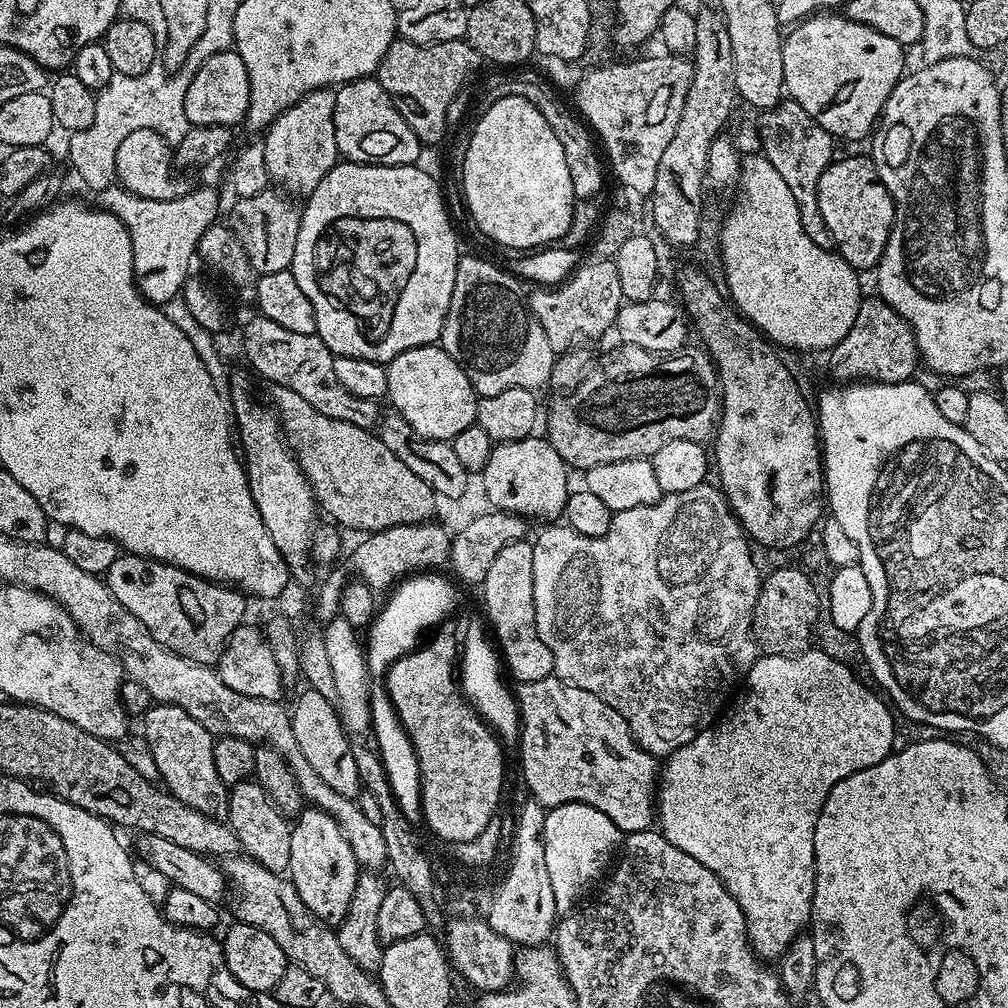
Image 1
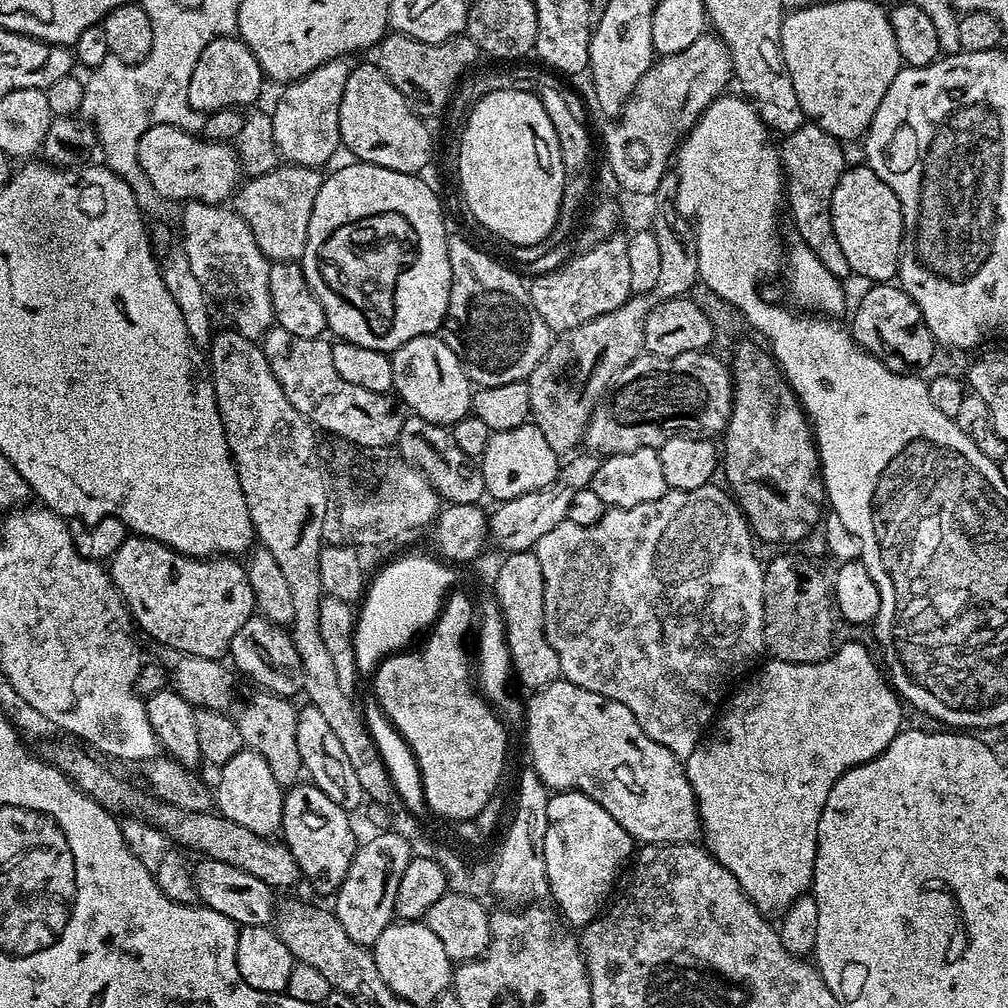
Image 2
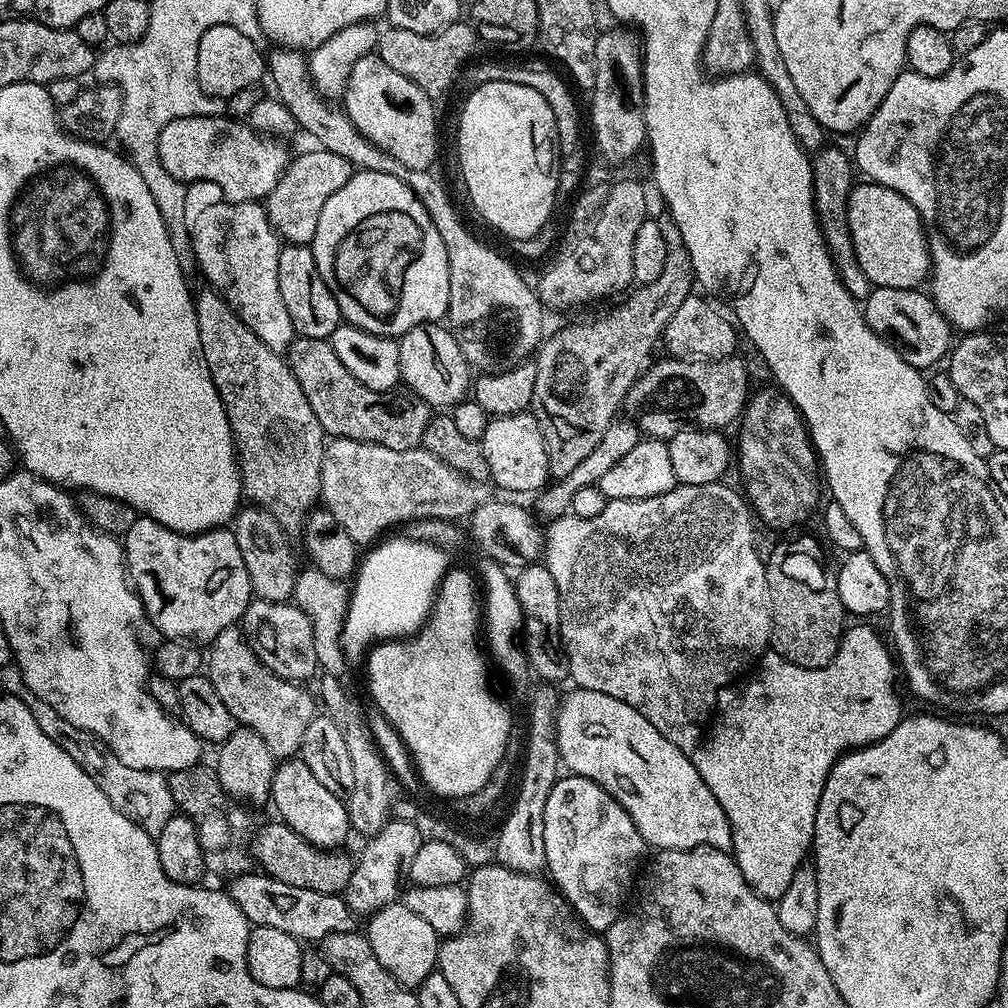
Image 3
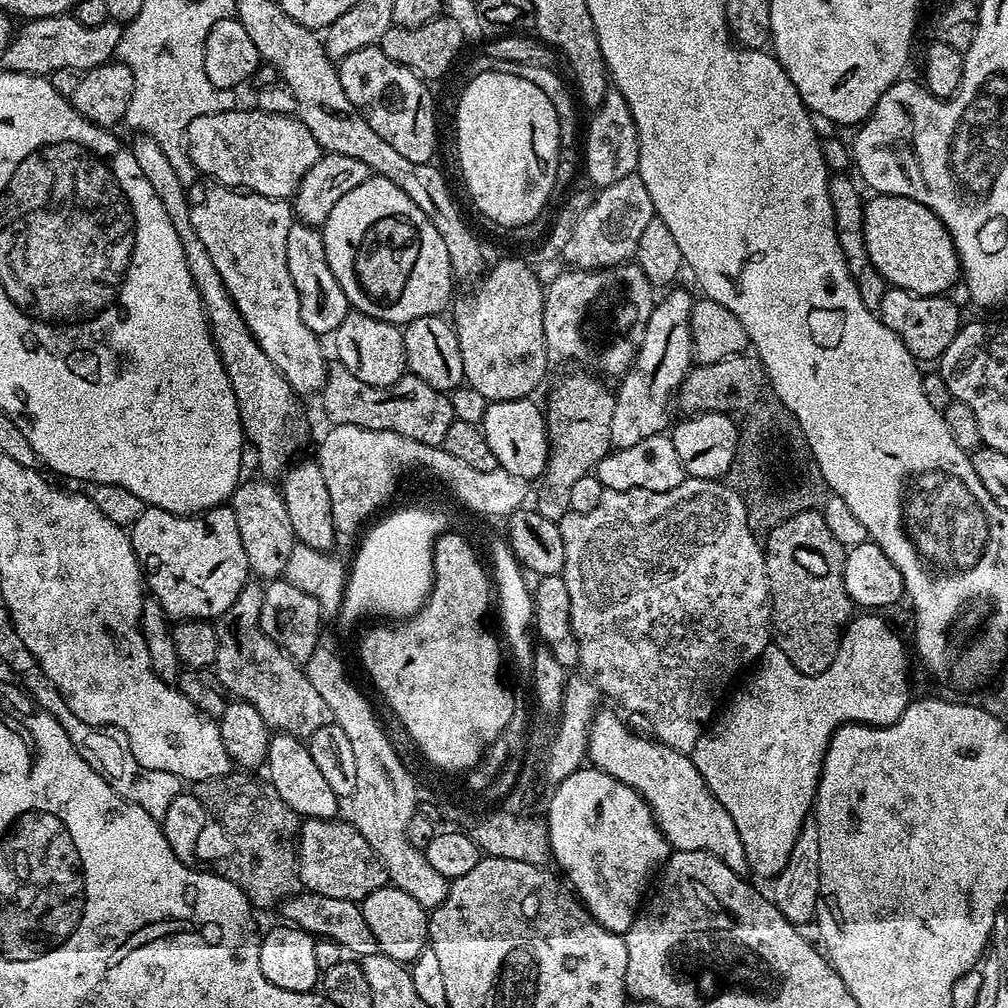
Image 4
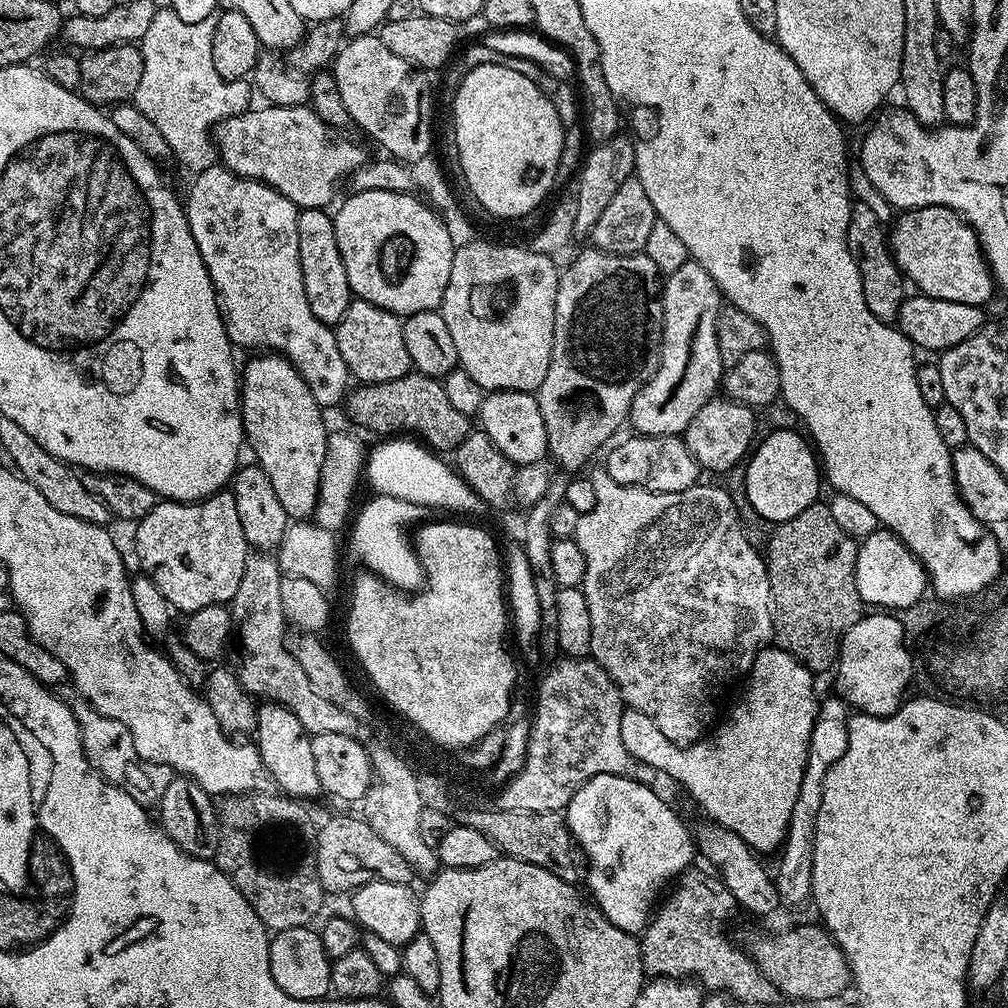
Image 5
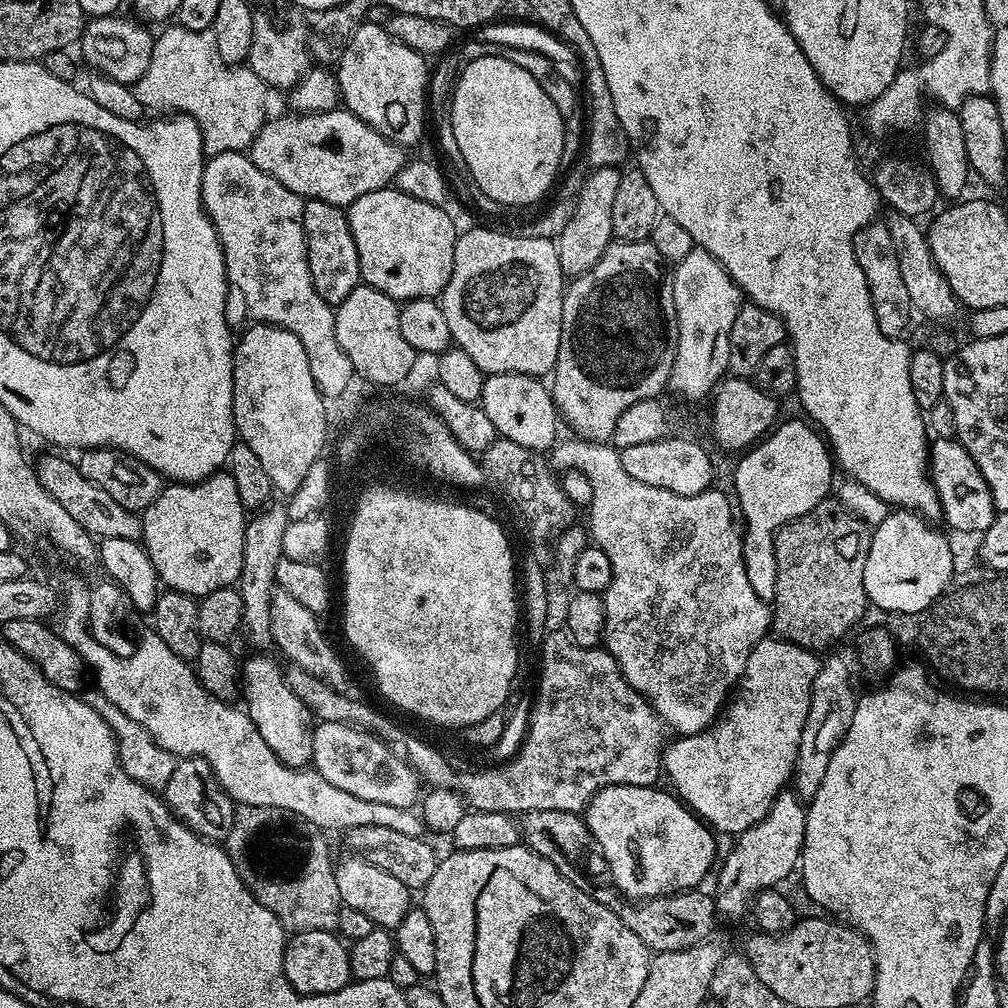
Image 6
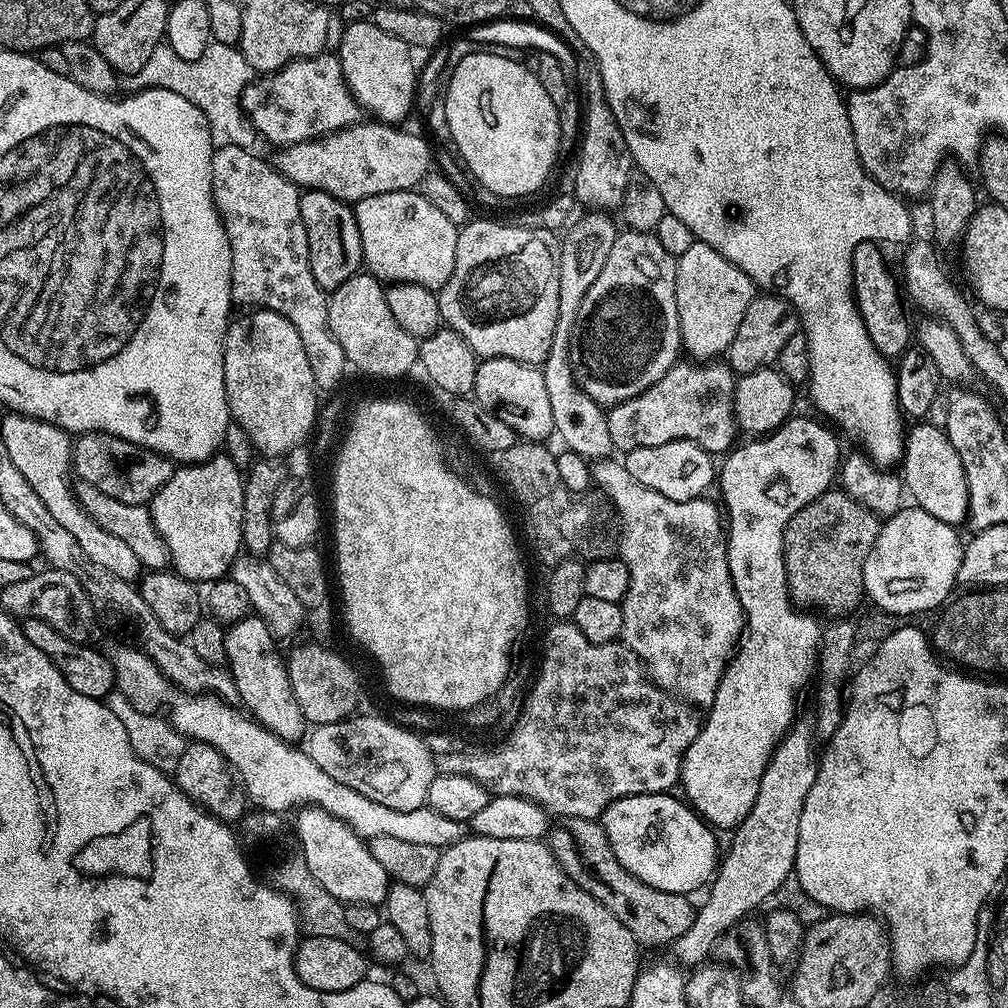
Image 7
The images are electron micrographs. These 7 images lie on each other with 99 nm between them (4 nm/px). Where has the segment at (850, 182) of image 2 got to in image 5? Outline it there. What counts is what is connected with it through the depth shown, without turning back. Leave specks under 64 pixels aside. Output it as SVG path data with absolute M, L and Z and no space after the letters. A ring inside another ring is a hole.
M925 204L923 208L909 208L901 211L890 224L890 249L892 259L903 272L905 281L909 285L916 284L917 293L949 302L981 306L987 305L987 300L991 298L992 292L994 293L992 272L980 248L980 239L970 224L946 206Z

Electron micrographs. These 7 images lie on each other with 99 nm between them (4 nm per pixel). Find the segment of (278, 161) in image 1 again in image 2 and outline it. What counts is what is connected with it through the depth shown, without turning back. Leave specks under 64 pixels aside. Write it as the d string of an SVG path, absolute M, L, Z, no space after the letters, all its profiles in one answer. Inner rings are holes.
M347 59L331 60L306 74L301 80L291 81L276 100L276 109L270 115L274 122L274 142L287 163L307 168L323 169L324 163L341 147L338 114L342 106L342 93L346 78L353 65Z

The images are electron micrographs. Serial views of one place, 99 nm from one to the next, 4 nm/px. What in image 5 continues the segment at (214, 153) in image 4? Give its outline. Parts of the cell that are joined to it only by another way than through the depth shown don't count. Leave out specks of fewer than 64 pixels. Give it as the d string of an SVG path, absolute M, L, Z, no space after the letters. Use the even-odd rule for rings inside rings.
M299 104L298 106L282 106L281 108L275 106L260 106L264 108L253 107L251 110L244 112L240 116L231 116L226 118L221 124L215 125L214 128L214 143L218 153L219 163L223 164L225 168L230 169L234 174L245 176L251 180L261 180L262 183L270 185L272 188L278 190L278 194L282 194L286 198L290 198L290 202L294 202L297 208L323 208L329 207L328 203L336 196L336 187L339 186L340 180L347 181L357 170L366 163L366 156L364 156L364 148L356 140L351 140L348 136L343 136L345 133L339 128L334 128L332 125L322 122L322 118L314 111L311 106Z

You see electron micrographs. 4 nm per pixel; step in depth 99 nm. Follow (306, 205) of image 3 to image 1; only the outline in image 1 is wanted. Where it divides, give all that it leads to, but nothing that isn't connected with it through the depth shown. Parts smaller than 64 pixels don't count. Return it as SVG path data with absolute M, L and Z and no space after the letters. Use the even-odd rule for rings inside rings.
M269 190L254 194L254 198L236 198L231 201L232 213L226 220L238 242L242 242L242 250L246 250L246 258L253 273L287 272L294 262L294 246L298 242L301 209L297 205L295 208L291 199L288 201L283 198L288 199L279 191Z

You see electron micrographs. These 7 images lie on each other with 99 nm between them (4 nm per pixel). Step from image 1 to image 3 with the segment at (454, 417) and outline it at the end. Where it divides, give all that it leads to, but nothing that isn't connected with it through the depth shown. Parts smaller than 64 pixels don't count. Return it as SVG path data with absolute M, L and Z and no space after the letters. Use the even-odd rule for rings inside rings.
M443 323L419 324L399 337L400 379L409 393L425 400L436 410L448 410L465 399L470 392L470 365L458 342Z

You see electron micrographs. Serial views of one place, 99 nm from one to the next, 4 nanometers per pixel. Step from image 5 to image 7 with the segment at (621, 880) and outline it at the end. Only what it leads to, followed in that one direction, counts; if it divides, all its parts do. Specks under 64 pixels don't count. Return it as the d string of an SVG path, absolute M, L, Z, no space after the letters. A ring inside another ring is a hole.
M655 792L618 798L605 810L602 823L614 854L626 871L663 892L692 894L695 888L703 889L717 871L717 833L683 799L674 797Z

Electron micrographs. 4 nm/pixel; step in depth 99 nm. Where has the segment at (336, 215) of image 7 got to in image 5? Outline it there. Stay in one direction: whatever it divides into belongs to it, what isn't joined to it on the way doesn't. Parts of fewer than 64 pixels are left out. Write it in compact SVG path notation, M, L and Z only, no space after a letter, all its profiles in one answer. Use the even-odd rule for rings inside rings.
M302 208L298 214L298 258L302 262L302 286L306 286L306 302L318 318L334 326L346 314L354 299L352 287L346 278L346 262L338 250L334 234L334 219L323 208ZM328 215L328 216L327 216Z

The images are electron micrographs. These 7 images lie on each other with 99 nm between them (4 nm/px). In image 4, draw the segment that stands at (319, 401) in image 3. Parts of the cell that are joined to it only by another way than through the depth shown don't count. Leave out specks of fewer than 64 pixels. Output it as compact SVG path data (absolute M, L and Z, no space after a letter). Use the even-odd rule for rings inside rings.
M336 362L328 369L328 377L322 393L324 412L333 425L349 424L370 431L393 431L416 442L443 445L446 430L450 430L456 419L451 399L445 393L434 390L422 378L406 374L390 388L366 386L366 382L358 382L350 370Z

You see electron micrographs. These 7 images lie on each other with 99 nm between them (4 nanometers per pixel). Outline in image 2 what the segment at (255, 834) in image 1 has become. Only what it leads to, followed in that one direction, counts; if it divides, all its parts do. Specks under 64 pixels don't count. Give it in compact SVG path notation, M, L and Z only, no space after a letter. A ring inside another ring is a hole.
M246 746L241 752L234 754L234 758L219 765L218 772L220 777L216 780L216 788L214 784L215 811L238 822L238 826L254 830L254 834L275 837L280 832L285 789L274 778L266 758Z

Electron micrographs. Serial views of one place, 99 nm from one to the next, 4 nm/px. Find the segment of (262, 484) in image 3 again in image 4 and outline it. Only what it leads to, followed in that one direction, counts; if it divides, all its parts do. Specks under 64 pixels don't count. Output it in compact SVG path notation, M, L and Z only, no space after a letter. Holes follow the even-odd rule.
M136 134L133 137L133 140L130 141L130 147L134 158L138 162L138 170L142 170L146 182L150 182L150 187L154 189L154 194L158 194L158 202L162 202L162 207L166 209L166 214L170 217L170 223L173 224L174 230L178 233L178 242L182 242L182 254L186 254L186 266L190 266L194 286L202 298L208 327L212 330L212 341L218 350L222 366L230 378L232 389L236 395L238 410L240 411L240 424L244 427L247 443L251 447L252 444L256 447L256 456L260 459L260 468L265 472L261 473L268 478L274 478L272 476L276 475L276 477L279 477L293 463L294 457L292 455L299 450L300 443L304 440L304 424L300 421L301 397L292 389L290 382L286 382L286 378L282 378L282 374L274 366L274 362L270 362L270 358L266 358L262 348L248 333L248 327L238 310L238 306L234 306L234 302L228 296L226 286L222 282L222 274L218 274L218 269L214 267L210 254L206 254L206 246L202 246L202 238L198 238L198 234L194 230L190 199L188 200L187 196L189 193L182 182L178 180L169 158L166 158L166 154L156 140L143 134Z

